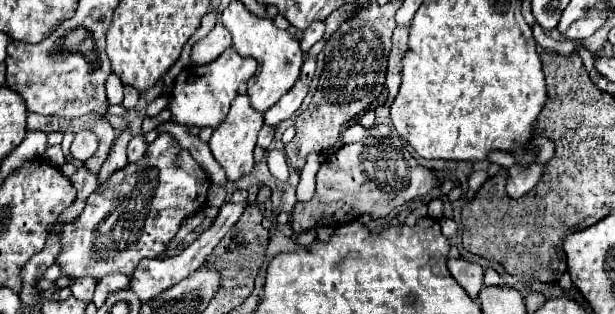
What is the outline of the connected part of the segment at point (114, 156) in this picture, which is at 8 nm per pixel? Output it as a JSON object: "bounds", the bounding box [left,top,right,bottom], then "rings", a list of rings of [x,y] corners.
{"bounds":[100,128,132,182],"rings":[[[124,128],[118,134],[118,138],[114,140],[108,158],[102,164],[102,168],[100,168],[100,182],[104,182],[104,178],[108,178],[114,170],[120,170],[124,164],[128,164],[128,160],[126,160],[126,146],[128,146],[130,140],[132,140],[132,132],[130,132],[130,128]]]}

